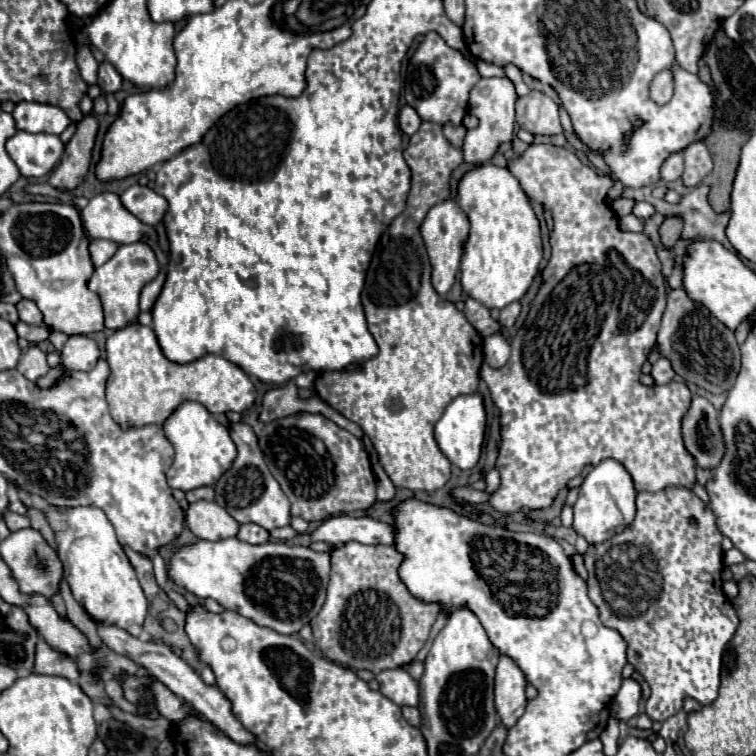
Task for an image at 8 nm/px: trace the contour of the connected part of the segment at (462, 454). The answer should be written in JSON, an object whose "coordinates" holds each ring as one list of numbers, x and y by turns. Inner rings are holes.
{"coordinates":[[471,394,471,396,457,396,445,410,445,414,439,418,435,424,435,440,445,454,445,458,461,468,461,470,471,470,481,456,481,446,485,438,485,408,481,394]]}

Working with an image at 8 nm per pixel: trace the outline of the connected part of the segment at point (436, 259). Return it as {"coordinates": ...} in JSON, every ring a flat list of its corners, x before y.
{"coordinates":[[443,200,439,204,435,204,423,224,419,226,421,230,421,236,423,236,423,242,425,242,425,248,427,248,427,254,429,254,429,260,431,260,431,268,433,268,433,288,439,292,439,294,447,294,449,288,453,286,455,282,455,274,459,270,459,260,461,260,461,252,463,252,463,242,467,238,467,232,469,232,469,220,465,216,465,212,459,208,459,204,455,200]]}

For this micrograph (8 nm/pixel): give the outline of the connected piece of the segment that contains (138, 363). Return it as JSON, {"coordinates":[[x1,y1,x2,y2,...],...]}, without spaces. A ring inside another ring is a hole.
{"coordinates":[[133,322,121,330,115,330,105,344,105,352,107,352,107,362,111,368,111,376,107,380,107,402,109,402,109,410,113,420,121,426,121,428,139,428,139,426,147,426,147,424,163,424,171,412,175,412,175,408,187,400,191,402,199,402,203,404,211,414,223,414,223,412,243,412,247,408,253,406,255,402,255,386,249,380,249,376,235,364,231,364,229,360,225,360,219,354,205,354,203,358,189,362,189,364,175,364,171,360,167,360,159,348,159,342,155,338,155,332,147,326,141,326,139,322]]}

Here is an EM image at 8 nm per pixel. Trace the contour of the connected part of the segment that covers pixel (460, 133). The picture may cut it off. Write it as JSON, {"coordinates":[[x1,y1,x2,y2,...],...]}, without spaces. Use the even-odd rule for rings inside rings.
{"coordinates":[[445,124,445,126,443,126,443,134,445,134,445,138,447,138,453,146,461,148,461,146,463,146,463,138,465,138,465,126,463,126,463,124,461,124,461,126]]}

